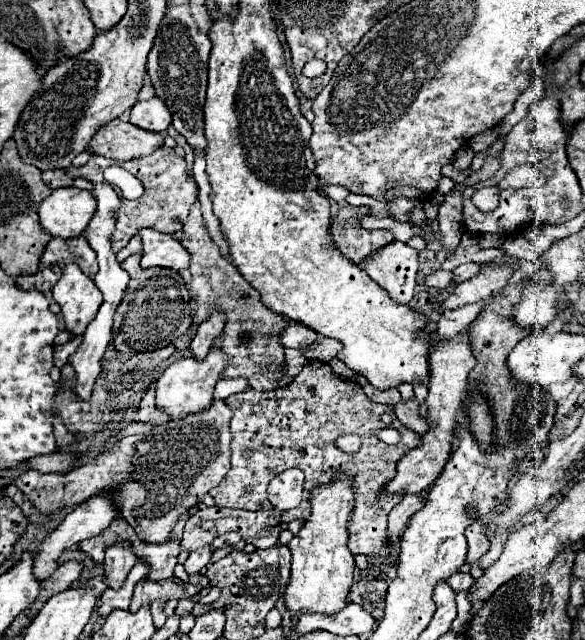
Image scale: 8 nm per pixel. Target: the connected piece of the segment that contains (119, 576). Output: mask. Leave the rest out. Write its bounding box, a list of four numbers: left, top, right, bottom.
[105,540,137,588]

